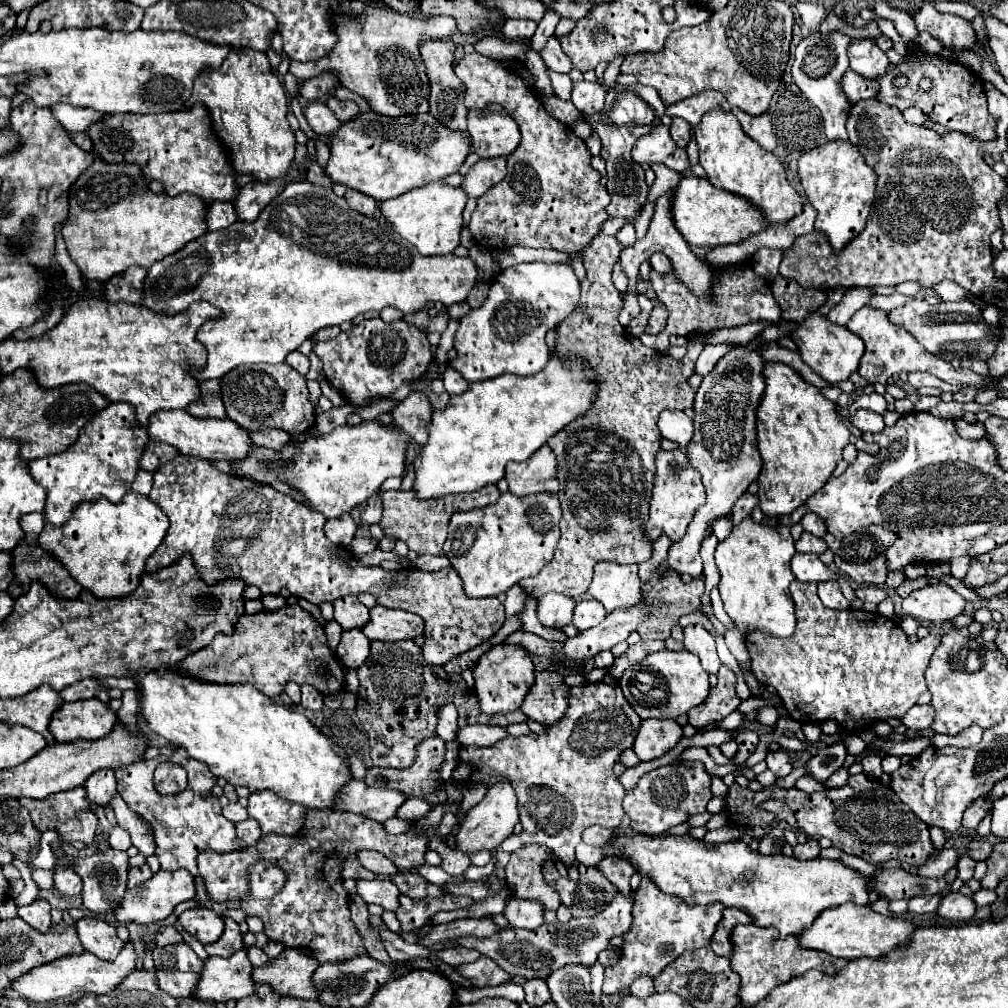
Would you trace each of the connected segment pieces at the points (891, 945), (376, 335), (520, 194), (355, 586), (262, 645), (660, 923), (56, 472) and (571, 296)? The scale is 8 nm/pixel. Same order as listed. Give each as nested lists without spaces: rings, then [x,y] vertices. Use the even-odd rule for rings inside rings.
[[[853,902],[841,904],[841,906],[833,906],[827,908],[819,914],[819,918],[815,918],[815,922],[801,930],[799,936],[799,946],[809,948],[809,950],[821,950],[825,954],[831,954],[833,958],[845,958],[845,960],[853,960],[853,958],[879,958],[891,950],[895,950],[897,946],[903,946],[909,942],[911,932],[915,930],[915,926],[909,920],[903,918],[893,918],[893,916],[881,916],[877,912],[871,910],[871,906],[859,906]]]
[[[381,318],[363,320],[347,332],[339,332],[333,340],[315,344],[313,352],[323,362],[327,382],[355,408],[363,408],[375,398],[389,398],[401,384],[421,378],[433,360],[431,344],[423,330],[403,320],[387,324]]]
[[[477,52],[465,54],[463,60],[457,64],[455,74],[467,86],[465,92],[465,106],[467,108],[483,108],[489,102],[501,104],[507,114],[519,124],[521,128],[521,144],[513,154],[507,158],[507,178],[495,184],[487,194],[477,200],[477,208],[469,222],[469,232],[473,234],[475,242],[489,250],[503,250],[511,246],[529,246],[529,248],[555,248],[561,252],[581,252],[591,244],[591,240],[601,232],[603,222],[609,218],[605,212],[607,204],[611,202],[609,192],[599,184],[601,174],[591,166],[591,152],[587,150],[585,142],[573,132],[571,126],[561,124],[553,116],[549,116],[533,90],[529,90],[523,80],[511,72],[507,72],[497,60],[485,58]]]
[[[177,456],[171,462],[165,462],[163,466],[159,466],[159,470],[155,470],[153,478],[155,482],[149,498],[163,508],[163,512],[169,516],[171,526],[163,544],[155,550],[153,558],[147,560],[147,572],[157,572],[165,566],[171,566],[185,552],[191,552],[199,576],[205,582],[243,576],[249,586],[259,586],[263,594],[277,594],[281,588],[287,588],[293,596],[305,598],[311,604],[333,602],[339,596],[367,592],[375,596],[377,604],[385,608],[399,608],[423,618],[425,642],[421,650],[425,662],[431,666],[445,664],[461,656],[463,652],[475,648],[483,640],[491,638],[505,622],[503,604],[497,598],[467,598],[463,594],[461,578],[451,566],[441,568],[437,572],[423,572],[417,568],[385,570],[381,566],[361,566],[353,558],[349,548],[337,546],[331,540],[327,540],[323,532],[323,524],[327,518],[321,512],[303,508],[291,496],[281,494],[267,484],[263,486],[245,478],[223,474],[211,462],[187,456]]]
[[[299,604],[283,606],[279,610],[261,610],[257,614],[243,614],[235,622],[231,636],[217,634],[211,646],[189,654],[179,662],[179,670],[219,684],[253,684],[265,696],[279,696],[287,682],[299,686],[311,684],[321,694],[339,694],[343,690],[345,666],[333,656],[327,646],[323,626]]]
[[[643,878],[635,892],[633,924],[623,934],[621,958],[617,964],[605,968],[605,982],[601,988],[603,994],[623,994],[641,976],[657,978],[661,970],[669,966],[675,958],[679,958],[685,950],[709,946],[723,908],[725,906],[687,906],[681,898],[671,898],[669,894],[663,894],[651,880]]]
[[[113,402],[83,428],[83,434],[79,434],[79,442],[75,442],[75,446],[69,446],[61,454],[31,460],[31,476],[49,492],[45,520],[51,524],[63,524],[81,502],[95,502],[99,498],[109,498],[113,504],[121,502],[121,498],[131,490],[139,470],[139,458],[143,456],[147,442],[147,428],[141,428],[135,422],[133,404]]]
[[[517,264],[499,272],[483,304],[459,320],[455,332],[457,358],[447,366],[459,370],[467,382],[481,382],[501,374],[531,376],[545,368],[549,346],[545,334],[563,322],[579,302],[579,280],[567,264]]]

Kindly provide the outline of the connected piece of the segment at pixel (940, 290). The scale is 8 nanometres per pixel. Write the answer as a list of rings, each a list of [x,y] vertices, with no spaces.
[[[941,280],[939,284],[933,286],[933,290],[935,290],[935,294],[937,294],[943,302],[969,300],[969,298],[967,298],[967,292],[965,292],[959,284],[955,284],[955,282],[951,282],[951,280]]]

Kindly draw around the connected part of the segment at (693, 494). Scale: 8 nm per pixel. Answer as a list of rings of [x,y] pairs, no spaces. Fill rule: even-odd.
[[[675,448],[669,452],[659,450],[655,456],[655,464],[657,472],[653,482],[649,520],[645,524],[645,536],[649,540],[657,540],[659,536],[667,534],[675,542],[683,538],[695,510],[703,504],[703,484],[699,482],[699,472],[687,462],[687,454],[683,448]]]

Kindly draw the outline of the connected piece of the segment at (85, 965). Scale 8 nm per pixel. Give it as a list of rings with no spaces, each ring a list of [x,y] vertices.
[[[127,942],[123,946],[121,954],[113,962],[95,958],[89,952],[73,954],[73,956],[67,956],[67,958],[43,964],[43,966],[35,968],[35,970],[29,970],[27,974],[15,978],[9,988],[15,990],[17,994],[21,994],[25,1000],[37,1002],[37,1004],[55,1002],[55,1000],[65,998],[65,996],[75,994],[75,992],[83,992],[83,994],[109,994],[111,990],[115,990],[123,982],[123,978],[127,978],[127,974],[131,974],[135,970],[135,960],[137,960],[137,956],[135,956],[133,944]]]

